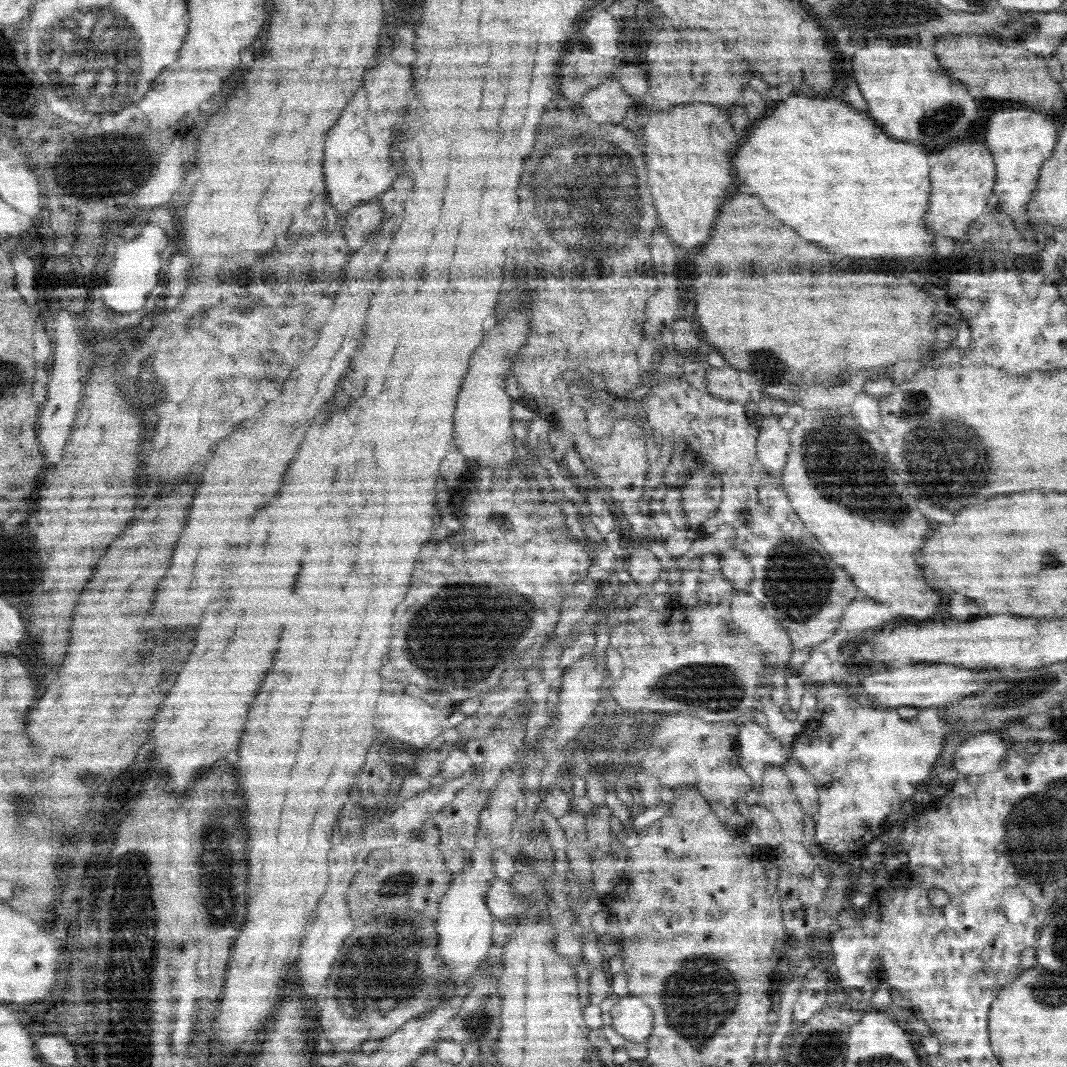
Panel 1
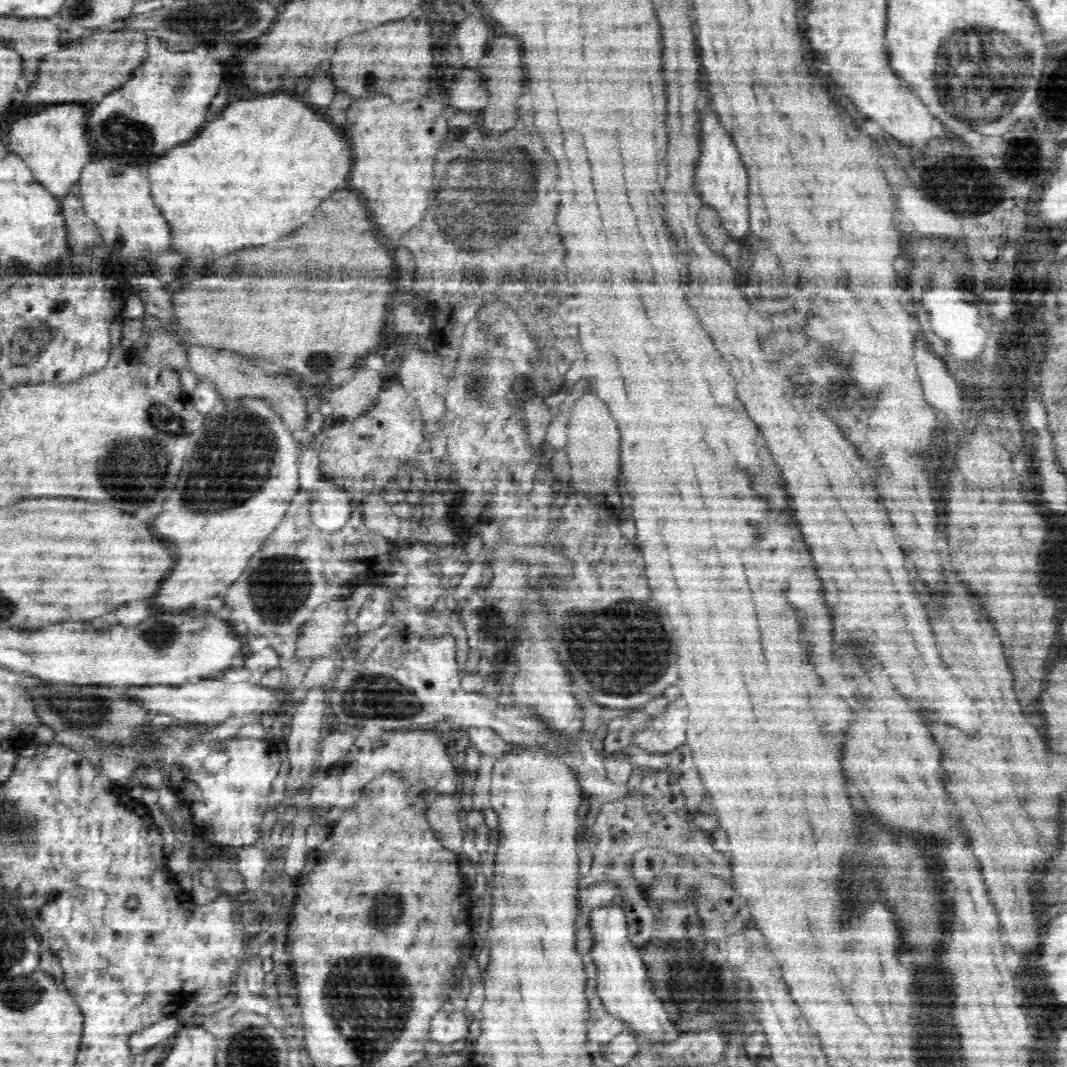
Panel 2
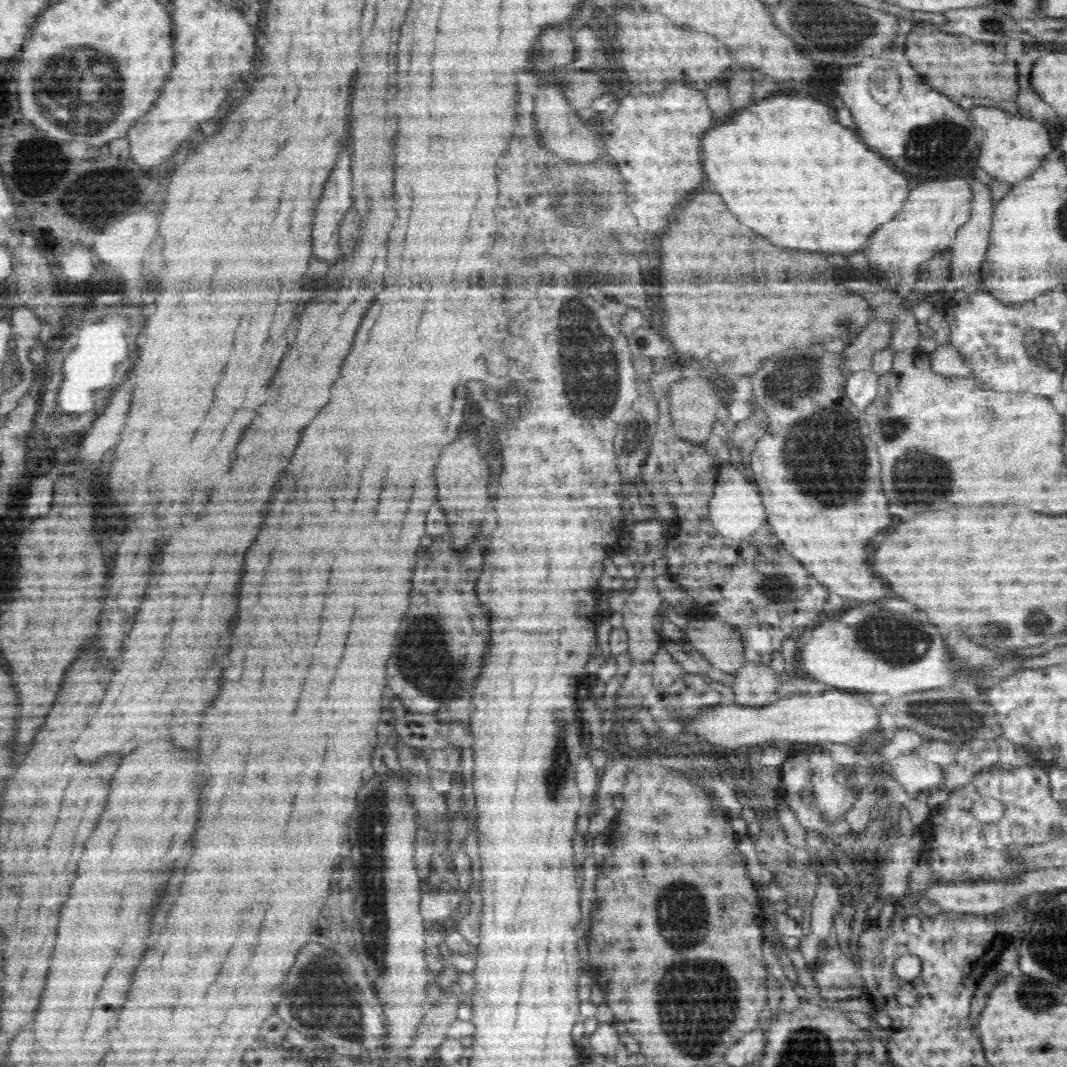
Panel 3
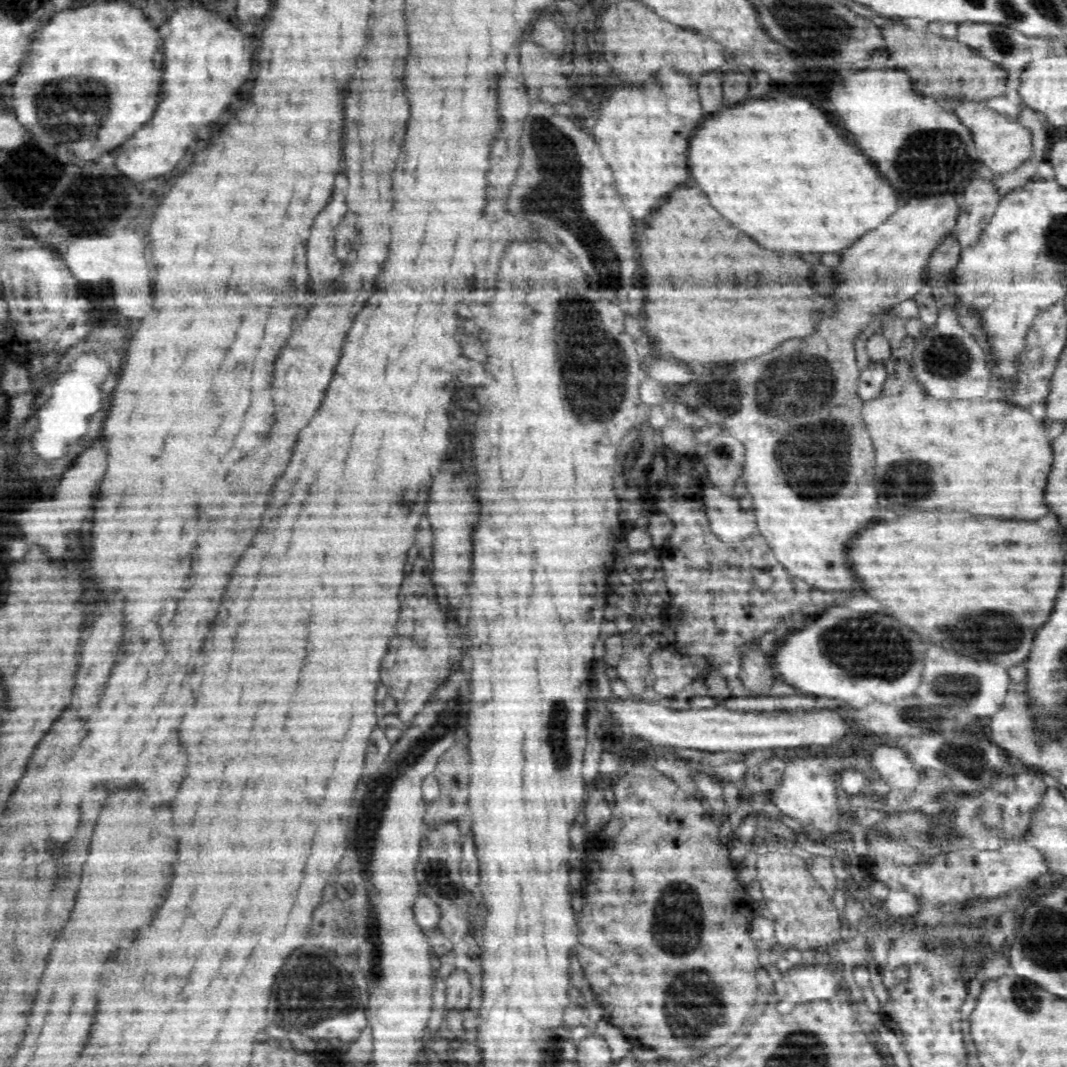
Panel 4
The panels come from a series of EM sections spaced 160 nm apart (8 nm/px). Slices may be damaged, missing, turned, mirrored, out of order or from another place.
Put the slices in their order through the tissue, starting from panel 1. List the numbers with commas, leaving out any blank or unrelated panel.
1, 2, 3, 4

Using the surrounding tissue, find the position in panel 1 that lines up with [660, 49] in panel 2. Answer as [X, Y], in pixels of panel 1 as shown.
[406, 49]

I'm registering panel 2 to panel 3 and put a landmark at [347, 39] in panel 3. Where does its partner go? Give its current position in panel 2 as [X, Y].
[719, 39]

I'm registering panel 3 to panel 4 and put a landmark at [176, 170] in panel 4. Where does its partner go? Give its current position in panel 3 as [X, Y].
[176, 170]

